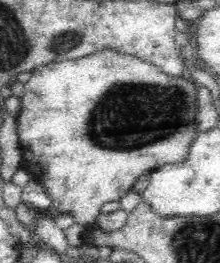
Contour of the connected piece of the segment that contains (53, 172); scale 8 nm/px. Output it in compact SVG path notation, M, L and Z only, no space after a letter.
M108 48L100 50L95 54L80 59L64 60L60 62L47 63L36 67L31 71L32 75L28 82L16 88L21 98L21 110L17 118L17 133L21 151L21 168L28 171L31 177L38 180L52 199L49 214L52 216L70 214L75 218L75 223L88 226L95 223L100 215L100 209L108 201L119 201L124 195L131 191L134 183L148 171L154 171L168 163L182 163L187 157L192 140L199 133L195 124L196 96L198 85L194 81L186 81L184 77L176 77L164 73L159 67L142 61L137 57L120 54L118 50Z

